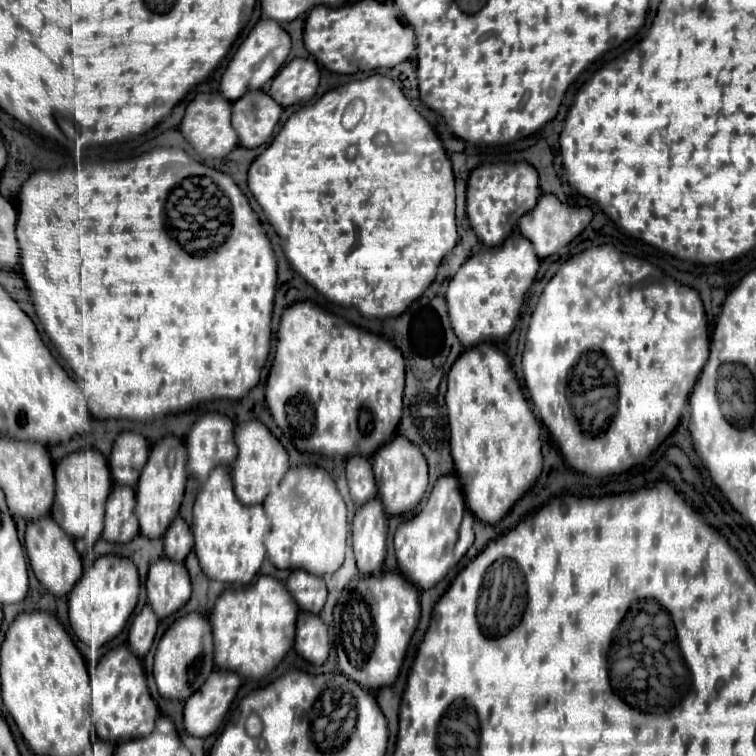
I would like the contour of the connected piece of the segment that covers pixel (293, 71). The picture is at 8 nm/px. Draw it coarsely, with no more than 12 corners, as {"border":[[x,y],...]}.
{"border":[[294,58],[272,80],[282,106],[308,102],[320,82],[312,58]]}

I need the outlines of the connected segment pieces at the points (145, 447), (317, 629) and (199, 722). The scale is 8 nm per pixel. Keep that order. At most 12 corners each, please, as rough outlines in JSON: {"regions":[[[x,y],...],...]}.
{"regions":[[[122,432],[110,454],[116,484],[136,486],[150,444]],[[300,612],[294,648],[306,662],[328,660],[330,636],[314,614]],[[214,670],[184,706],[184,728],[218,730],[236,692],[236,672]]]}

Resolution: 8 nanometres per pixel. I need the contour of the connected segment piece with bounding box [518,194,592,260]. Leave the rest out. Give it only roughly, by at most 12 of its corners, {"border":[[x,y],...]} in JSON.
{"border":[[544,194],[518,222],[540,260],[570,244],[592,220]]}

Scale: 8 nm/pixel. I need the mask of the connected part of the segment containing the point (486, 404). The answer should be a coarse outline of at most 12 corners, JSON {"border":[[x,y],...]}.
{"border":[[494,344],[448,374],[454,470],[494,526],[542,472],[540,422]]}

